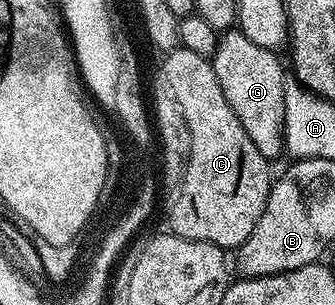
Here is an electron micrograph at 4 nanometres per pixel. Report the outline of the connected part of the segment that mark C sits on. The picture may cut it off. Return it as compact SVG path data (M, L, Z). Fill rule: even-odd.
M177 47L163 59L168 63L168 78L184 105L189 125L192 125L195 148L192 155L192 166L189 170L183 197L174 207L166 210L167 228L177 237L214 243L225 251L239 250L240 246L250 239L254 227L258 227L258 219L262 219L262 211L266 207L267 197L271 193L274 173L268 170L269 158L261 155L258 147L250 143L250 135L242 131L242 123L238 123L238 115L226 103L226 95L222 95L222 87L218 84L218 75L214 75L214 67L209 58L194 55L194 51Z

